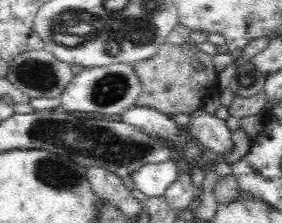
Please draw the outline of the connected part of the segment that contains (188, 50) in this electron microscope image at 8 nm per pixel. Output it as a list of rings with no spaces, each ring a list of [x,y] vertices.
[[[191,41],[182,45],[169,42],[162,44],[152,58],[134,65],[134,71],[142,87],[135,106],[157,109],[169,116],[190,114],[203,108],[205,102],[203,98],[209,94],[209,89],[214,87],[218,76],[213,59],[210,55],[199,51],[199,47]]]

